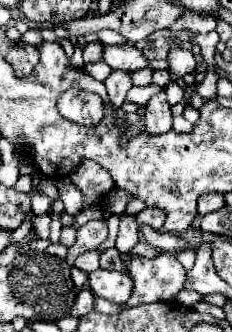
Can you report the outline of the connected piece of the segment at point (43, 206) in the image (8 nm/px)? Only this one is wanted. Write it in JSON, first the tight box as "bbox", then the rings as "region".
{"bbox":[32,196,52,216],"region":[[[38,196],[38,200],[32,200],[32,212],[34,212],[36,216],[40,216],[40,214],[48,214],[48,212],[50,212],[50,204],[52,204],[50,198],[46,198],[46,196]]]}

